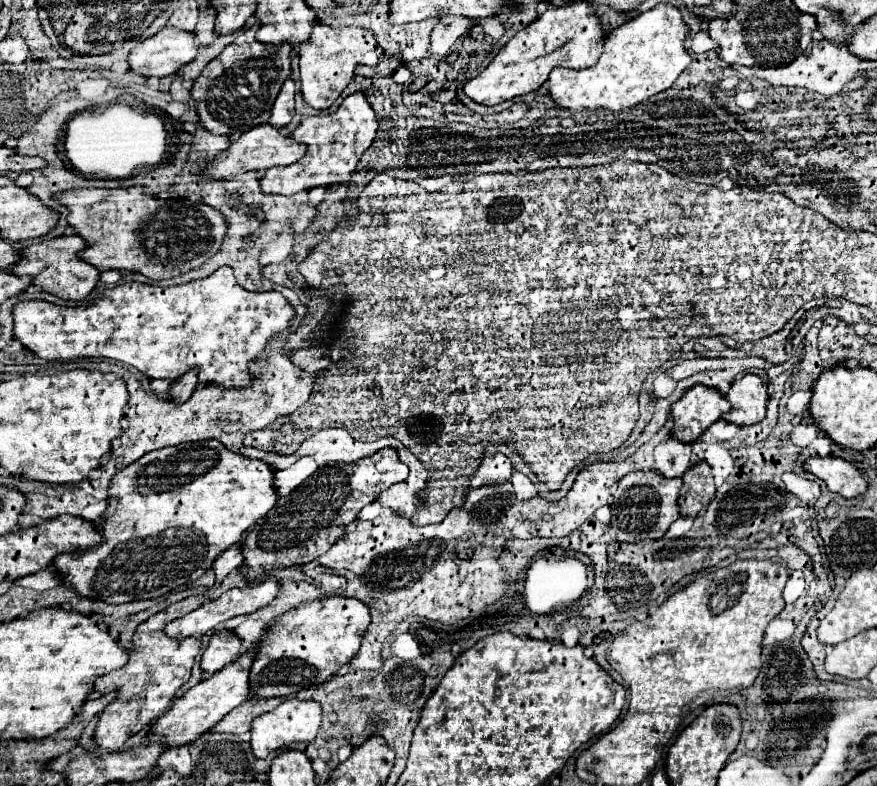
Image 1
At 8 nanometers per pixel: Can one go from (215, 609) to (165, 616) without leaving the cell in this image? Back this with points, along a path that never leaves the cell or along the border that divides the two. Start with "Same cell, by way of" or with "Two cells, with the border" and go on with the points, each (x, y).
Two cells, with the border (169, 636), (164, 632), (164, 628), (170, 622), (189, 614), (192, 610), (196, 610), (205, 601), (209, 600)

